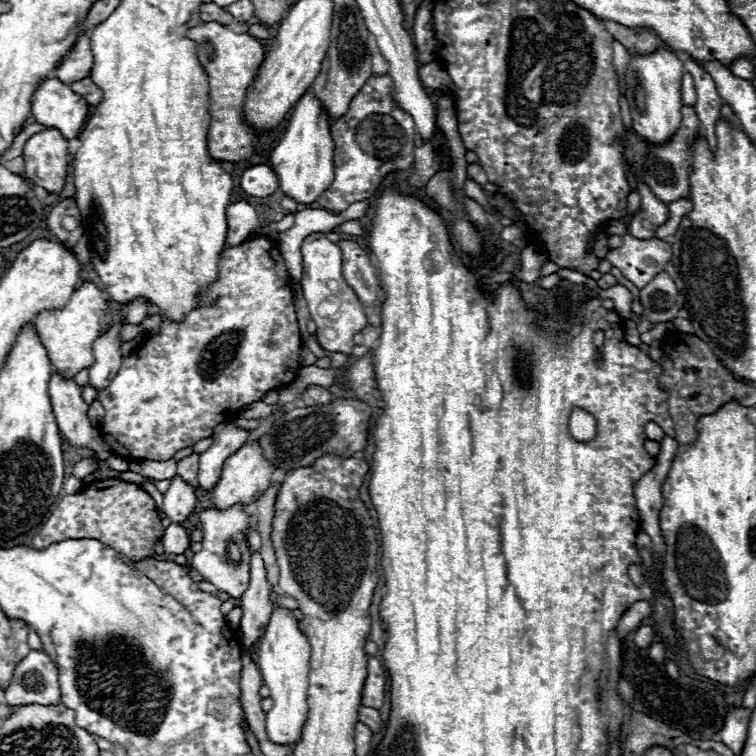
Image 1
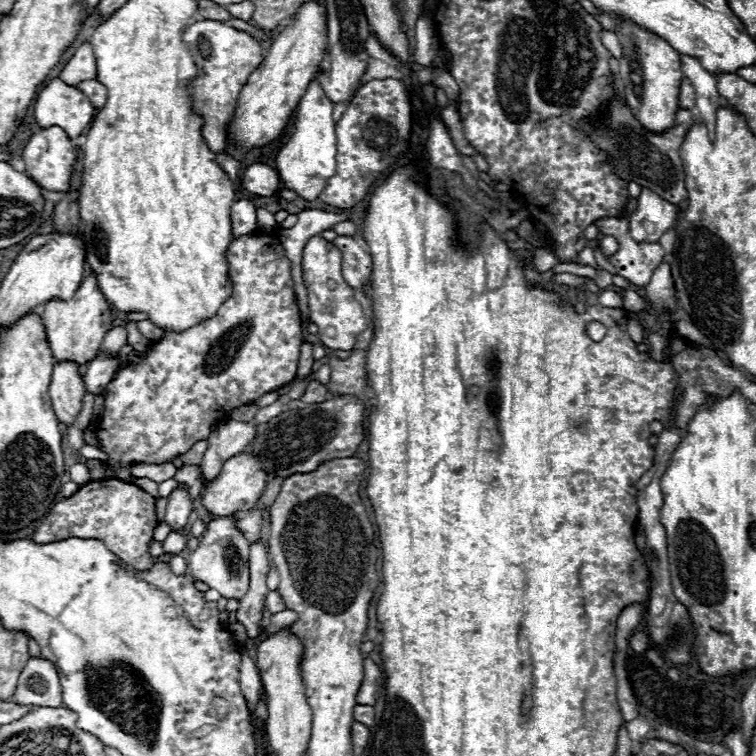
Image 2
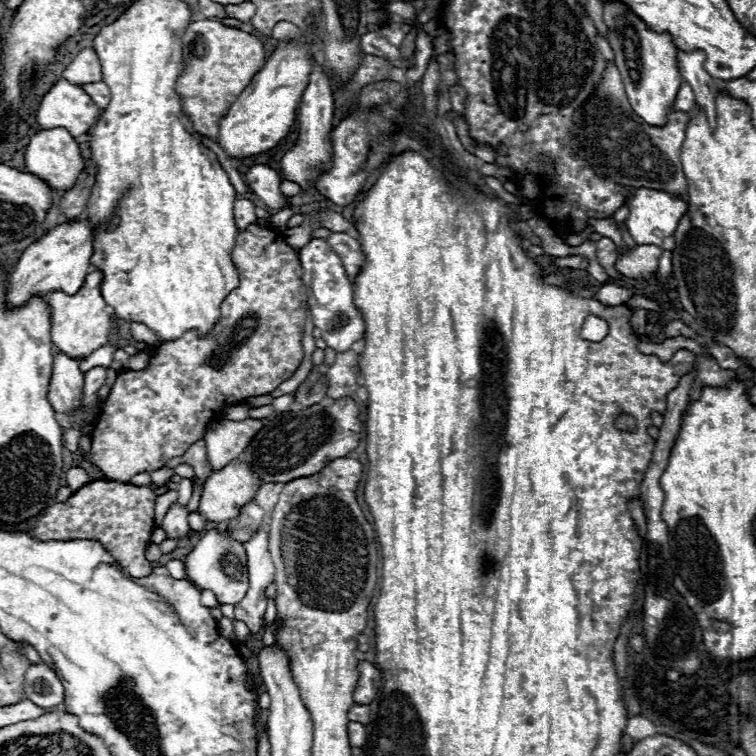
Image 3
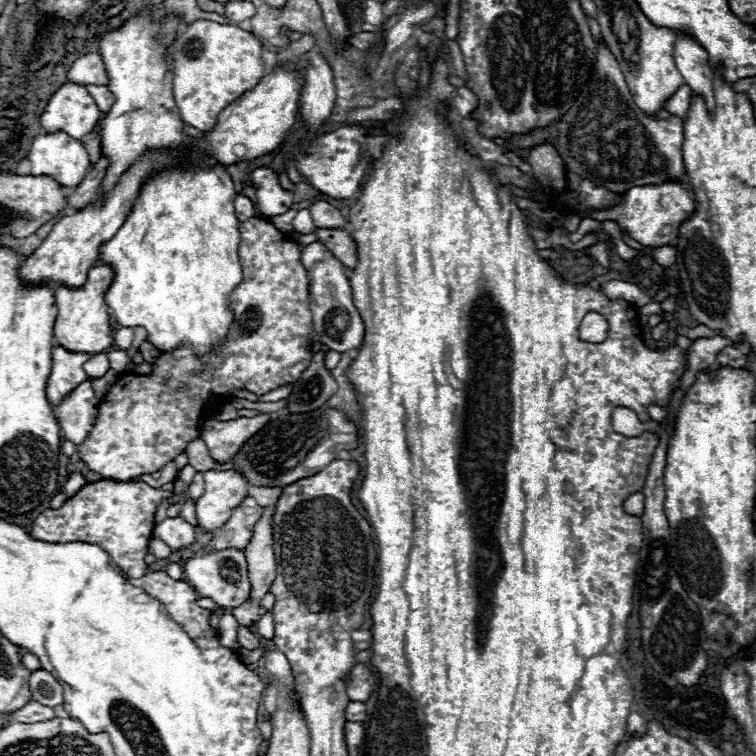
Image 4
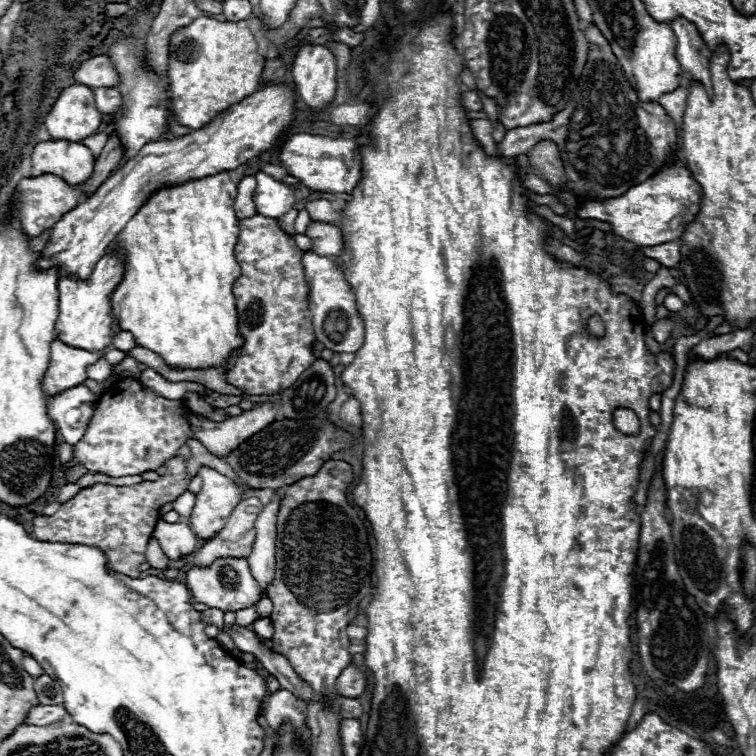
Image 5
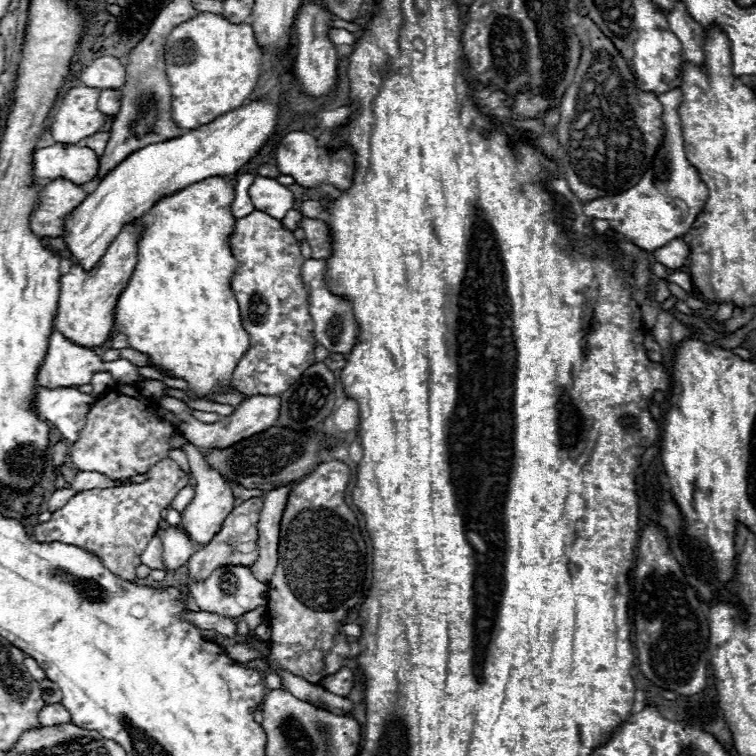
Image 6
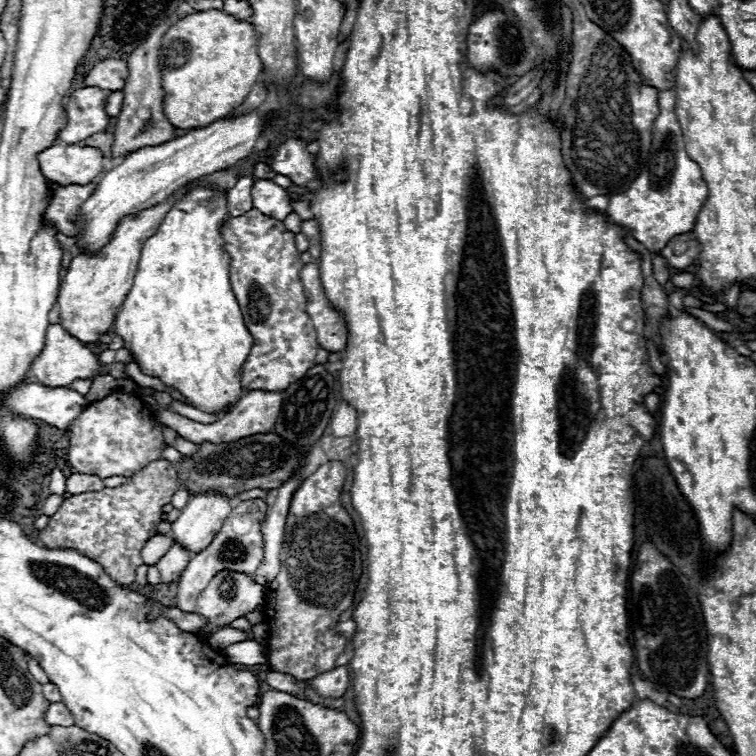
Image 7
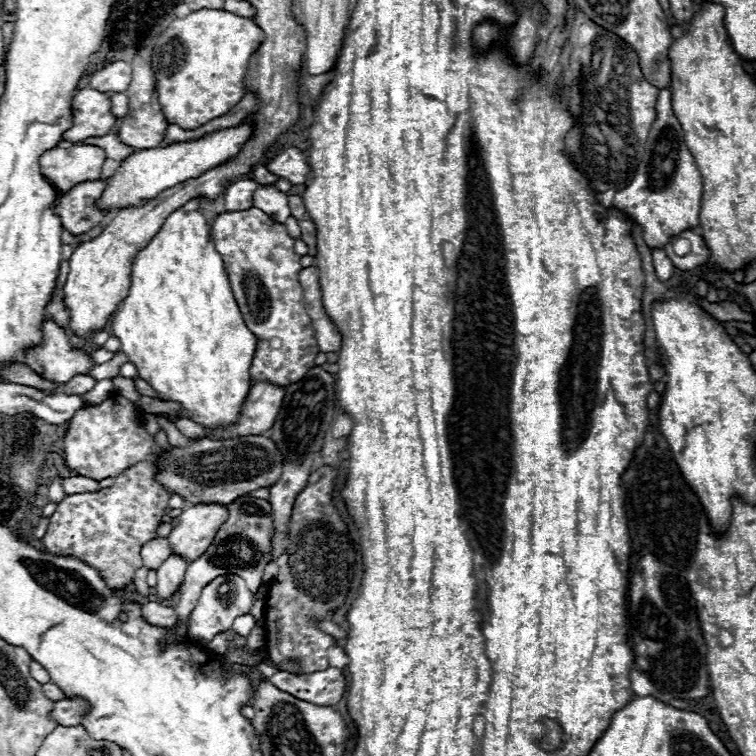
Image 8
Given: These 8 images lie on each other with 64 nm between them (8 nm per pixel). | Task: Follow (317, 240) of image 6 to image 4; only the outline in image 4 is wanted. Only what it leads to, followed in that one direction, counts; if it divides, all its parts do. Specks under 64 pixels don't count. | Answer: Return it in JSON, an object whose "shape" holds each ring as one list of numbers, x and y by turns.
{"shape":[[316,228,316,238,322,242,348,270,356,266,356,246,346,230,340,228]]}

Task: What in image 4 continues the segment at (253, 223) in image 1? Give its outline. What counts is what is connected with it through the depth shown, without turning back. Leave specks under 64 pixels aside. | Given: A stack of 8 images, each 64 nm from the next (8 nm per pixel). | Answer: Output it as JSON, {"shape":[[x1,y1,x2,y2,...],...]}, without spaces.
{"shape":[[238,192,236,198,234,198,234,210,236,210,236,218,240,222,244,222,246,218,252,218,256,214,254,202,246,194,242,194,242,192]]}

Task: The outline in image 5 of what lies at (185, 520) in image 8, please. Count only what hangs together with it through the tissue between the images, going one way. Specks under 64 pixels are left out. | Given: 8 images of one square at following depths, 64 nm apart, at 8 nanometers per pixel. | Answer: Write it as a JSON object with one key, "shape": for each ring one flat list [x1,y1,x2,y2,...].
{"shape":[[200,466,198,476,202,478,202,488,196,494,188,526,200,540,210,540,218,530,222,530,226,518,242,500,242,494,230,478,222,476,214,468]]}

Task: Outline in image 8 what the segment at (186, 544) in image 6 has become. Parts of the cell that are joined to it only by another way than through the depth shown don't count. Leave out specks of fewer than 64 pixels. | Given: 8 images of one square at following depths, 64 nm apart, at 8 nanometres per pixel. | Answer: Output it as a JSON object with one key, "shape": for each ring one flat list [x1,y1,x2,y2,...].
{"shape":[[172,554,166,562,162,562,162,566,158,568,158,584,156,584,156,594,160,600,168,600,178,592,186,574,186,566,188,562,178,558,176,554]]}

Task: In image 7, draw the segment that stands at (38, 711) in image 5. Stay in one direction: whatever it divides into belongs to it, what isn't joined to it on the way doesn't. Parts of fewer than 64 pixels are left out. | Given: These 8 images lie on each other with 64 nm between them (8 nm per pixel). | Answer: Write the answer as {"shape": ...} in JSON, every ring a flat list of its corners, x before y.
{"shape":[[52,702,46,712,46,722,50,722,50,726,72,726,74,716,64,702]]}

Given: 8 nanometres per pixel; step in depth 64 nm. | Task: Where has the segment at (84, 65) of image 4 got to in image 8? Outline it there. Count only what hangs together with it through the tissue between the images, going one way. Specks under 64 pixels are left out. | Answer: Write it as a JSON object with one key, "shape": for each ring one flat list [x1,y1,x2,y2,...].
{"shape":[[112,62,106,68,98,70,90,78,90,86,94,90,106,90,106,92,124,92,130,86,132,80,132,66,128,62]]}

